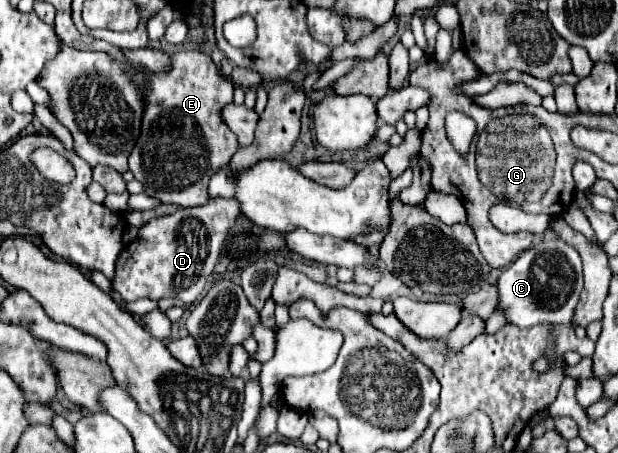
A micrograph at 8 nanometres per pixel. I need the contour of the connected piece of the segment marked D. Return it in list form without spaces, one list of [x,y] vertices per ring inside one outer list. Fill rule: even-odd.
[[[209,199],[203,207],[177,209],[171,215],[151,219],[139,229],[137,237],[123,247],[113,279],[115,291],[125,301],[143,297],[155,301],[163,297],[175,297],[183,303],[197,301],[215,269],[225,235],[239,215],[233,199]]]

